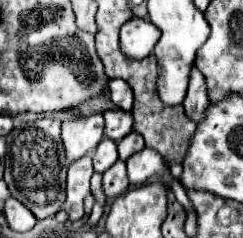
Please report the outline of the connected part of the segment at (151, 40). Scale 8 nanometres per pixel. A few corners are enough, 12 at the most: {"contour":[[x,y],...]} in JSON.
{"contour":[[133,17],[121,27],[121,49],[133,59],[151,55],[161,31]]}

